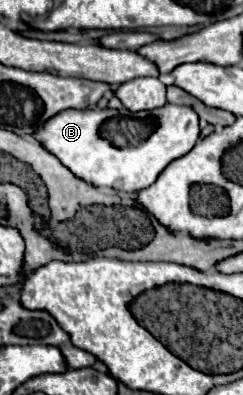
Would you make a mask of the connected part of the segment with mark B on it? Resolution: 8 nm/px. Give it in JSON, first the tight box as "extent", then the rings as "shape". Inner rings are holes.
{"extent":[36,104,200,192],"shape":[[[166,104],[162,108],[150,110],[150,112],[126,112],[126,110],[100,110],[100,108],[88,108],[88,110],[64,110],[52,116],[52,120],[46,120],[36,128],[36,140],[50,152],[54,154],[76,178],[94,184],[94,186],[104,186],[112,188],[118,192],[138,192],[142,188],[148,188],[156,182],[158,174],[176,158],[188,154],[196,140],[200,136],[198,128],[198,116],[190,106],[176,106],[176,104]],[[112,118],[124,118],[128,124],[120,124],[120,144],[112,144],[110,140],[100,136],[100,126],[106,120]]]}

